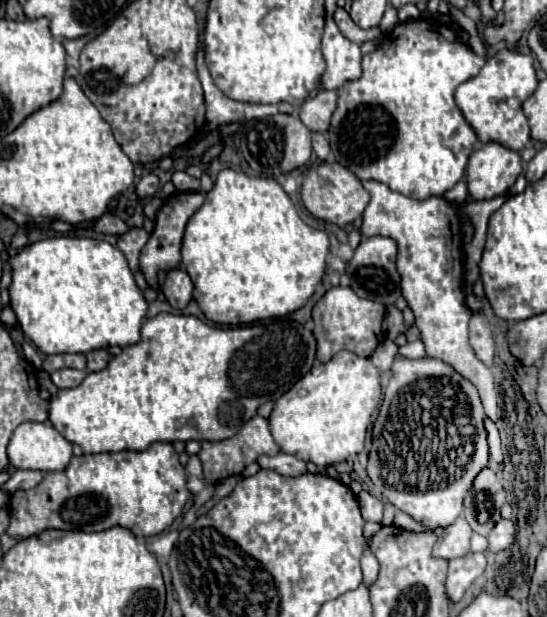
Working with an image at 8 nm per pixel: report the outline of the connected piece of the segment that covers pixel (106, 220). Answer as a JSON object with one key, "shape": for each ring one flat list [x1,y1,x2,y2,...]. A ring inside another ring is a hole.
{"shape":[[103,214,101,218,97,218,95,222,95,230,97,232,103,232,103,234,115,234,115,236,121,236,125,234,127,230,131,230,131,226,127,226,121,218,117,218,115,214]]}

